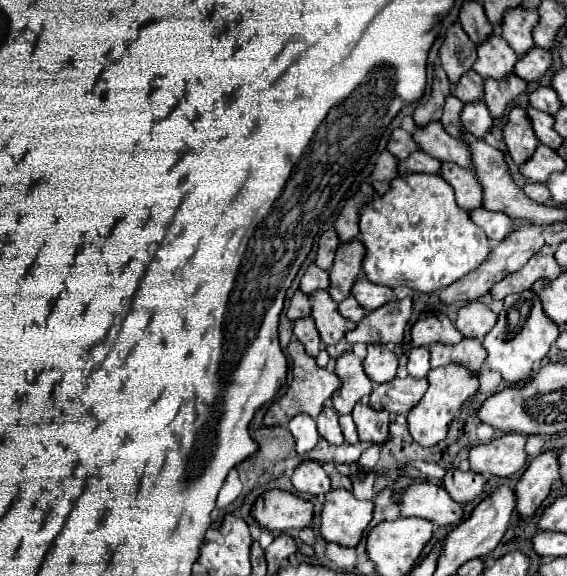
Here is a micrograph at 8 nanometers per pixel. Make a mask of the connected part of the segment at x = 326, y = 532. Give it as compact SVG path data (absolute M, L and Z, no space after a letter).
M347 489L329 491L321 513L321 535L329 543L357 547L365 527L373 519L373 507L373 501L355 499Z

